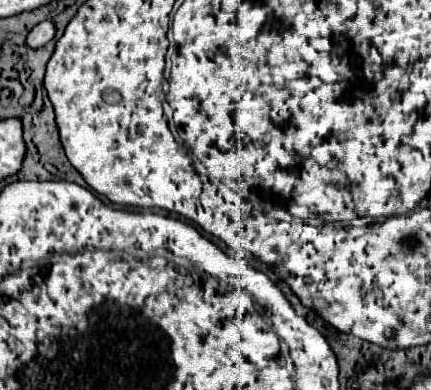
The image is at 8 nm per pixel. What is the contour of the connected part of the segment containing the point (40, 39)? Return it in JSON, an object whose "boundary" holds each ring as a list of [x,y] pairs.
{"boundary":[[[44,20],[40,22],[38,26],[34,26],[28,34],[28,46],[32,48],[40,48],[40,46],[46,46],[52,38],[54,38],[54,32],[56,32],[56,26],[52,20]]]}

